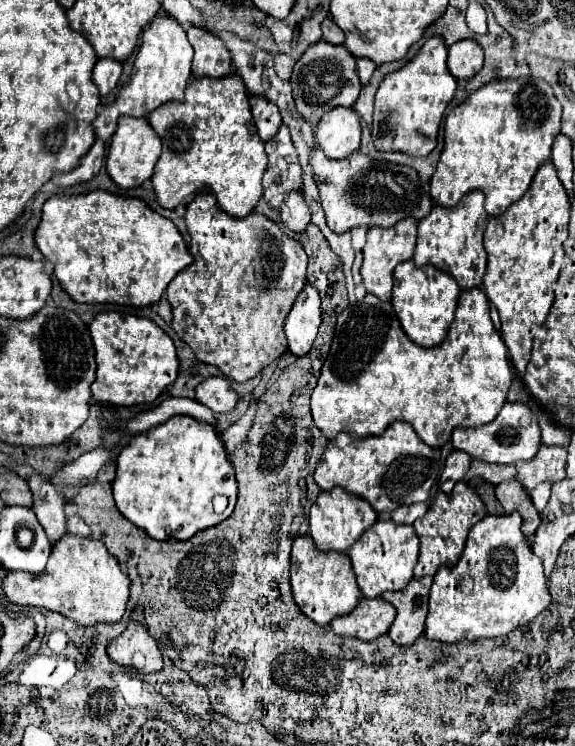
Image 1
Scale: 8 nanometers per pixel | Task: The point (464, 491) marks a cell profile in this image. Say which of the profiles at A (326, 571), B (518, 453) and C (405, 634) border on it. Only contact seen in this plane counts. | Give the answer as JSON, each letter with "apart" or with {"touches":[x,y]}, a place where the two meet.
{"A":"apart","B":"apart","C":{"touches":[422,576]}}

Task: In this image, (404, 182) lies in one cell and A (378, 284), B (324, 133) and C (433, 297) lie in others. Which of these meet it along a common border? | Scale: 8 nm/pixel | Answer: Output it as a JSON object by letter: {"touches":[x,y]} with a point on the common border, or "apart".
{"A":{"touches":[393,224]},"B":{"touches":[331,157]},"C":"apart"}

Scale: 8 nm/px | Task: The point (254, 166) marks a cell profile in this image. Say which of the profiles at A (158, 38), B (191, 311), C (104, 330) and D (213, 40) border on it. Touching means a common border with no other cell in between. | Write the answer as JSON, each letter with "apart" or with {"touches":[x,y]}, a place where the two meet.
{"A":{"touches":[172,100]},"B":{"touches":[220,206]},"C":"apart","D":{"touches":[211,77]}}

